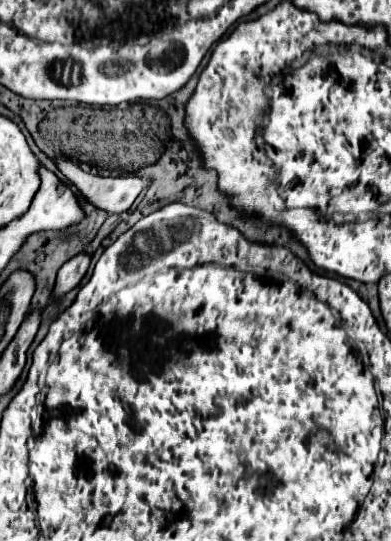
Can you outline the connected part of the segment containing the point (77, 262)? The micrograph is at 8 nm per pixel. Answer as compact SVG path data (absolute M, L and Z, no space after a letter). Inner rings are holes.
M77 254L69 262L65 262L61 266L59 274L57 274L57 284L53 288L53 298L59 298L59 296L71 292L81 282L81 278L85 276L85 272L89 268L89 262L91 262L91 258L87 254Z

